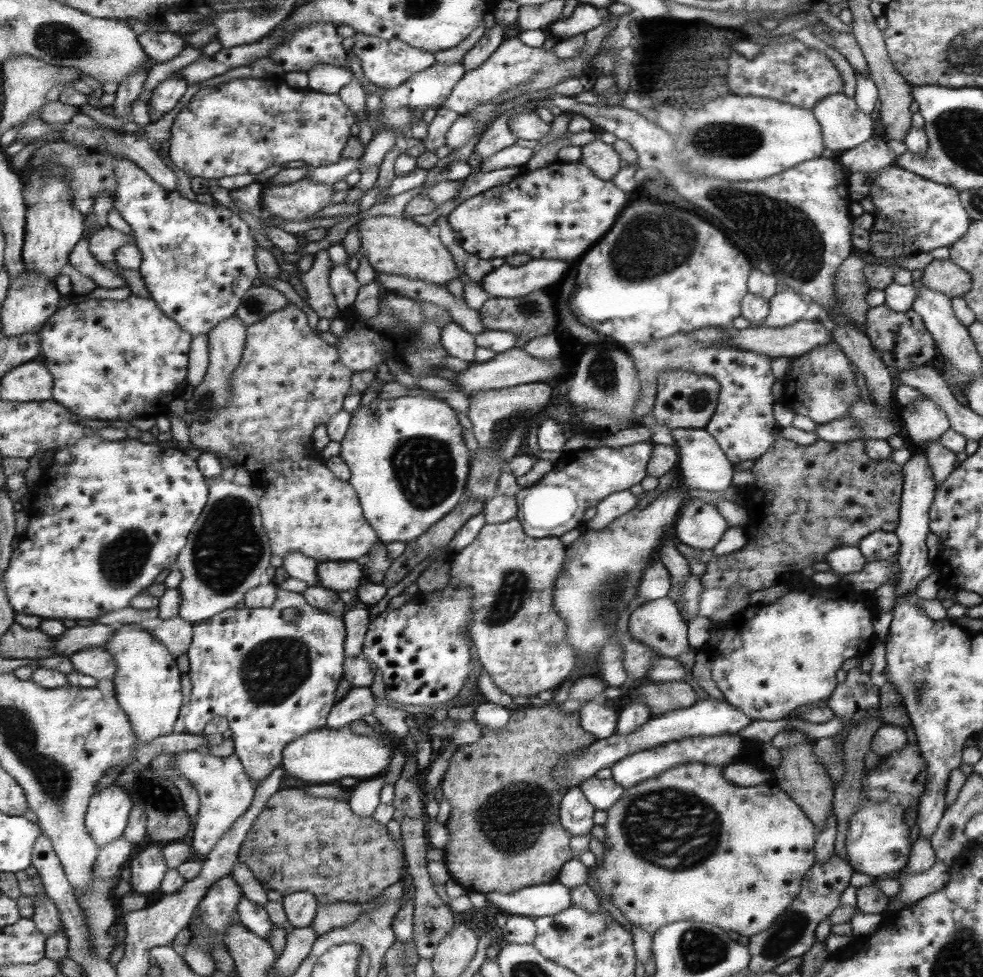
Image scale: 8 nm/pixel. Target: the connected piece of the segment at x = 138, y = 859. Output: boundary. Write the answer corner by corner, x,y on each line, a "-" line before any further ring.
155,842
143,851
130,856
127,861
125,873
127,875
128,891
145,895
145,897
157,897
161,880
168,869
161,853
163,843

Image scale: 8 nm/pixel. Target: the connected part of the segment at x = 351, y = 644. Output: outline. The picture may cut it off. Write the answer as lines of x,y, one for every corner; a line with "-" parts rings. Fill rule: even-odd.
357,597
350,606
346,607
340,616
344,623
344,656
351,658
361,653
364,634
367,632
369,613
366,604
359,602

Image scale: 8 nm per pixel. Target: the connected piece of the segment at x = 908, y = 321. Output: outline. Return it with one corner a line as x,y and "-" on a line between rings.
883,304
881,306
869,307
865,314
866,336
872,347
880,355
880,359
889,366
891,370
903,370
911,367
921,366
935,356
936,345
929,332
923,327
921,317
911,310
895,312
889,310

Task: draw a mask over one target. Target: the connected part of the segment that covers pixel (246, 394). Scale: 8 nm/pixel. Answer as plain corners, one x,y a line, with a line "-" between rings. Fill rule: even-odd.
289,303
288,307
247,326
240,363
230,376
231,397
206,418
188,424
189,440
201,448
201,453
229,456
235,468
248,470
253,481
263,487
262,495
258,497
260,516
272,542
273,556
282,558
289,556
289,552
299,552
319,562
358,562
379,540
372,525
365,520
359,497
348,481
334,477
324,464
301,464
301,458
307,452
307,446
301,444
311,442
309,430
315,430
321,423
327,424
342,410
352,373
344,367
337,350
308,328
305,312

